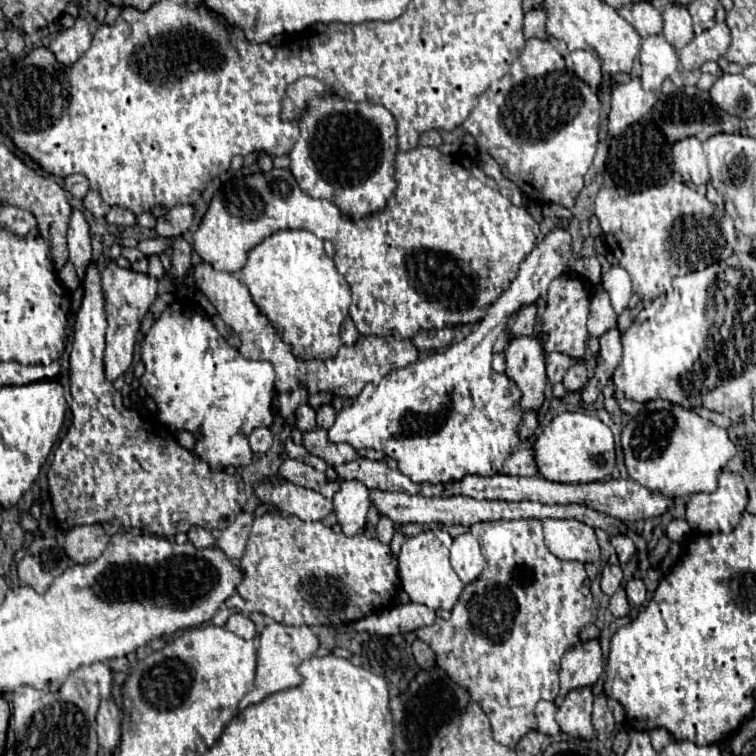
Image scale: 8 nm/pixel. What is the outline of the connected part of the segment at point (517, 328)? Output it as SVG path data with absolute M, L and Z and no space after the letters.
M537 304L521 306L515 314L511 336L531 336L535 330L535 318L537 318Z

